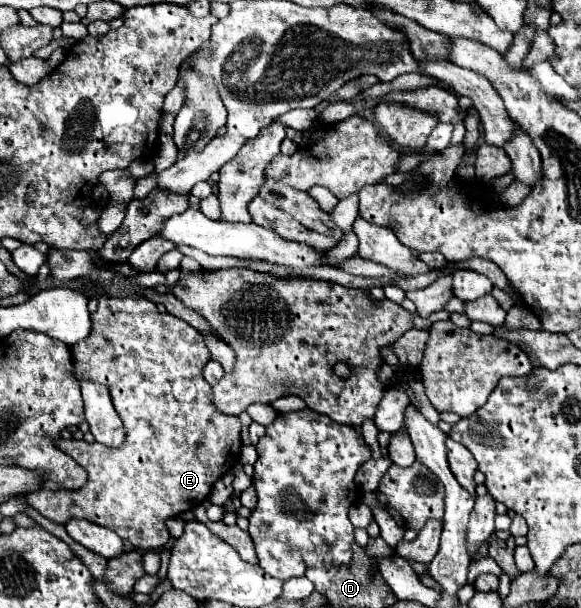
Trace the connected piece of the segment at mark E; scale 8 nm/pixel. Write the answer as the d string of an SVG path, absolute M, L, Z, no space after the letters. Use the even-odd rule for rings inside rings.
M137 295L123 299L99 297L99 307L91 315L91 335L75 343L71 355L77 379L91 379L109 389L113 407L127 431L127 439L115 450L98 442L55 439L55 447L63 449L87 469L89 481L79 491L41 488L27 495L27 503L55 523L63 525L69 519L87 519L115 531L123 541L129 541L139 549L161 549L171 539L165 527L167 517L199 507L199 503L207 499L213 483L239 463L241 453L239 417L219 413L211 403L211 385L203 379L203 367L211 359L203 335L185 321L169 313L159 313L157 305L149 299Z

